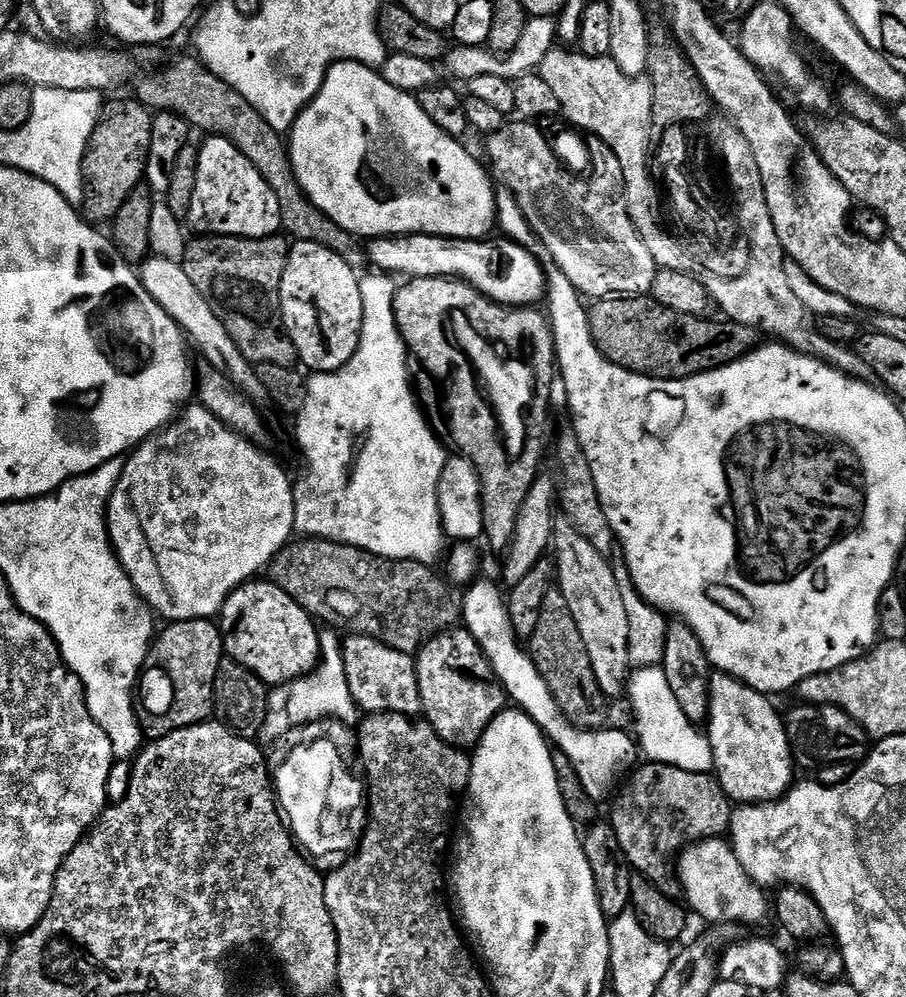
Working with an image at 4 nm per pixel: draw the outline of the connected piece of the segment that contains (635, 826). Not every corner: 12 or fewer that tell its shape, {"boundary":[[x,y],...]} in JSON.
{"boundary":[[644,762],[610,827],[661,890],[683,848],[723,837],[733,801],[715,775]]}

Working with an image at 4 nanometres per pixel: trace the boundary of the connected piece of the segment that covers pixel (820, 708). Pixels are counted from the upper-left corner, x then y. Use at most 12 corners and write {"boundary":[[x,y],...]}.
{"boundary":[[800,702],[783,717],[797,761],[863,761],[870,737],[832,704]]}

